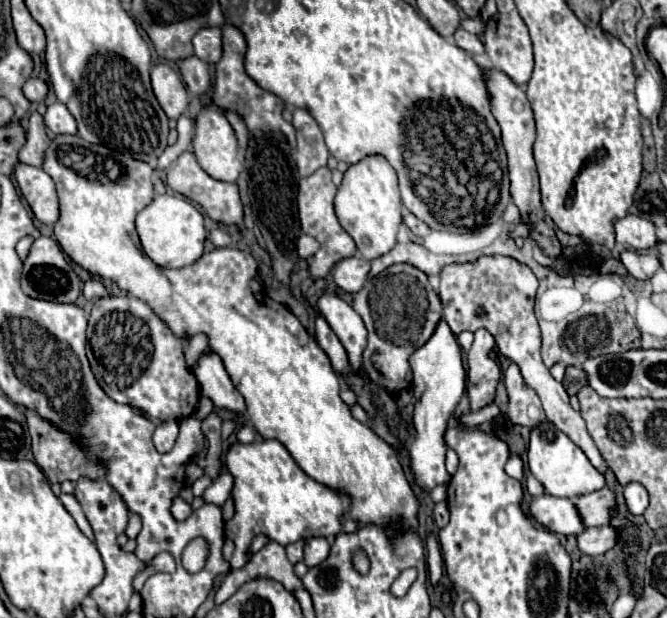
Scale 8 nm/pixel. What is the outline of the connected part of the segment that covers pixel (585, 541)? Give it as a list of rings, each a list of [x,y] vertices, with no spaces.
[[[608,525],[588,527],[576,537],[576,545],[584,555],[602,555],[616,547],[616,531]]]

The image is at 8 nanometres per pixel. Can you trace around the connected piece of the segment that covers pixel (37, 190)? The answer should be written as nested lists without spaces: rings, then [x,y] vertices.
[[[20,163],[20,167],[16,167],[14,177],[36,219],[52,225],[58,219],[58,197],[52,177],[42,169],[26,163]]]

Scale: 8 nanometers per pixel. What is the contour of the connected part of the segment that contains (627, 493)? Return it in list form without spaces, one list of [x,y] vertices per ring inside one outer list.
[[[628,483],[624,487],[624,499],[632,515],[642,515],[648,507],[648,491],[640,483]]]

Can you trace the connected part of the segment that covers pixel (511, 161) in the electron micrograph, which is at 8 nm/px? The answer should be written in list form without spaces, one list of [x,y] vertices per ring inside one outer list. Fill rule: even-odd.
[[[486,71],[486,79],[488,79],[488,91],[490,91],[490,99],[492,99],[492,113],[502,129],[502,143],[504,149],[508,153],[508,169],[510,169],[510,193],[512,199],[516,203],[516,207],[520,209],[522,221],[530,221],[532,223],[532,239],[538,243],[538,247],[544,251],[544,255],[548,257],[558,257],[560,255],[560,243],[552,231],[552,227],[544,221],[544,213],[542,213],[542,203],[540,203],[540,189],[538,189],[538,173],[536,173],[536,165],[534,165],[534,157],[532,157],[532,143],[534,143],[534,117],[532,117],[532,109],[530,103],[526,99],[526,93],[512,83],[510,77],[506,77],[500,71]]]

